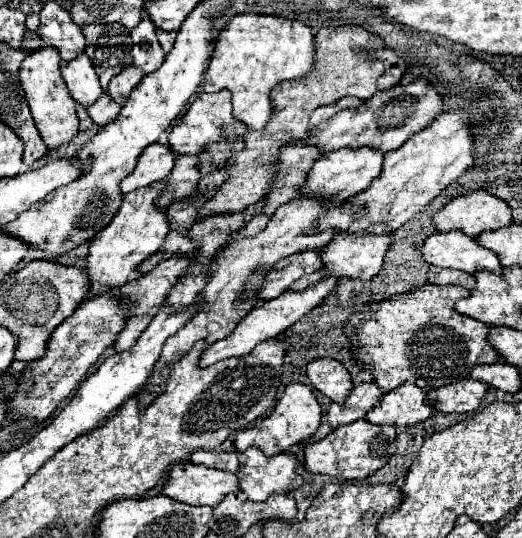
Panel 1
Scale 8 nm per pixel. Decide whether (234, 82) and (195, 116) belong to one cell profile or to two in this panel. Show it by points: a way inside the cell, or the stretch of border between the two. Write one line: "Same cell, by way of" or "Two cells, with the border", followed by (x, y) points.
Two cells, with the border (202, 89), (209, 94), (217, 93), (224, 89), (229, 90), (231, 92), (234, 118), (250, 129)

